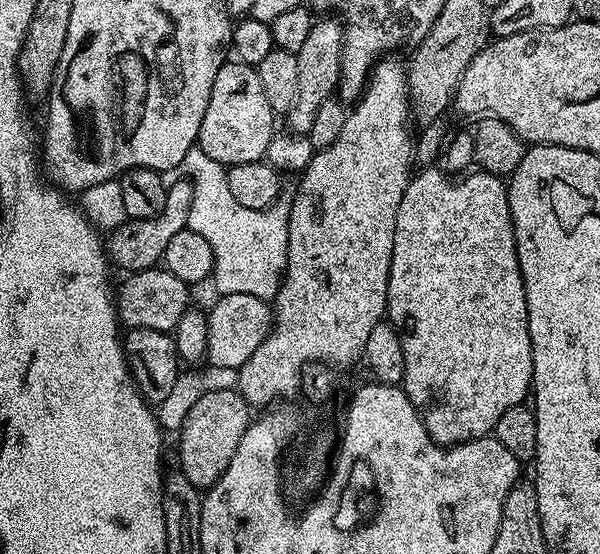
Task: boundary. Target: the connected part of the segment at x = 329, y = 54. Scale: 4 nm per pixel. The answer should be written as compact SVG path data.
M338 20L319 21L312 24L309 35L301 51L295 54L297 59L297 97L293 107L285 114L286 128L293 133L304 135L313 127L313 115L317 115L321 103L329 99L338 90L341 59L343 58L343 27Z

